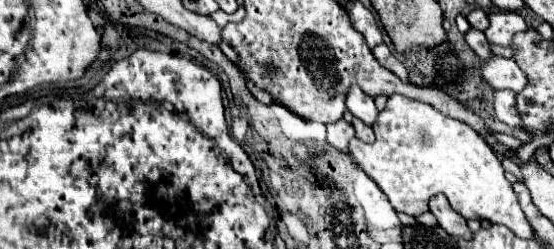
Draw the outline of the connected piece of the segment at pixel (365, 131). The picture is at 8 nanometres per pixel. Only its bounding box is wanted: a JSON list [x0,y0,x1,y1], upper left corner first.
[353,119,375,143]

